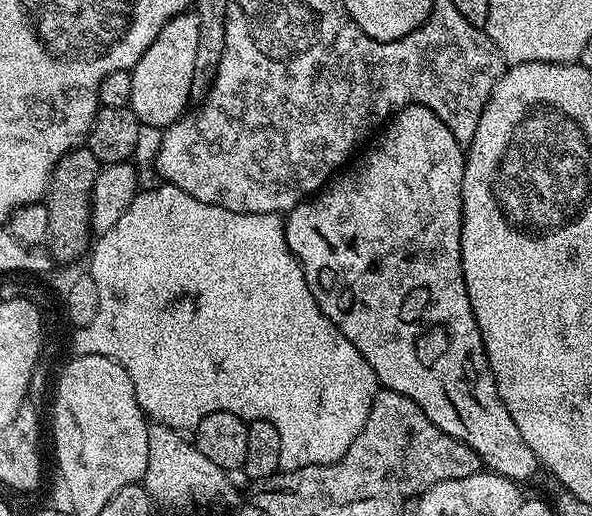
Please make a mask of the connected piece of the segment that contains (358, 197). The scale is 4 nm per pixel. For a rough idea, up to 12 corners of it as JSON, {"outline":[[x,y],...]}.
{"outline":[[424,104],[286,213],[329,322],[490,471],[541,465],[461,258]]}

